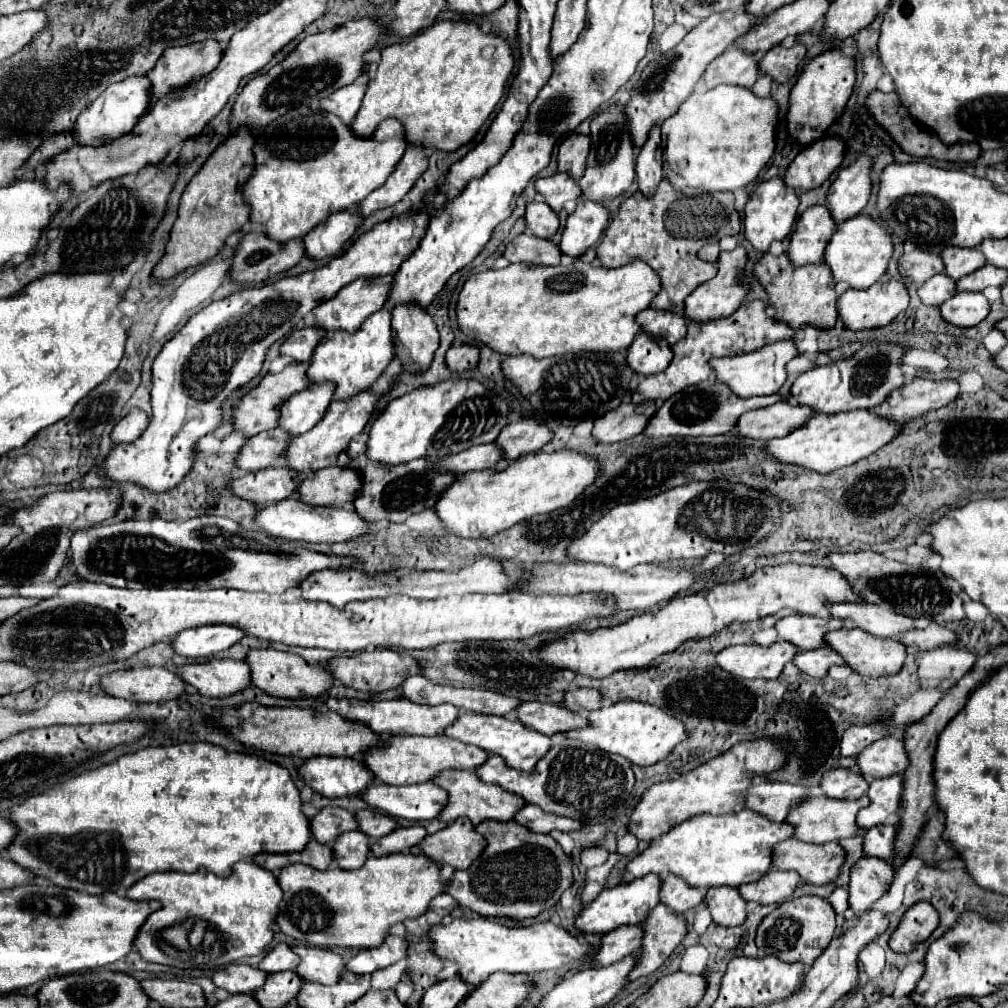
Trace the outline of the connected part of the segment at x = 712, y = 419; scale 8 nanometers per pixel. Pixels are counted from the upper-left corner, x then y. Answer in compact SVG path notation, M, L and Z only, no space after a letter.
M703 381L697 385L691 385L683 389L681 393L669 397L651 417L645 431L649 437L701 437L701 435L723 435L731 433L735 429L737 419L751 411L761 409L767 405L773 405L779 401L779 395L767 395L767 397L749 397L741 399L733 395L723 383L719 381Z

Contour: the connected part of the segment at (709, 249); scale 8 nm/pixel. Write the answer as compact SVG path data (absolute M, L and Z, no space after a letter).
M706 243L698 253L701 259L713 263L717 261L719 254L720 248L717 243L715 244Z

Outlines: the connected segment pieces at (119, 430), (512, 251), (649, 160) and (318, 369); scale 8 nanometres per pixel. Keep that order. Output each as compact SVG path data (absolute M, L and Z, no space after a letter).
M133 409L129 415L125 415L111 431L111 441L115 445L119 443L133 443L139 439L139 435L147 429L147 415L141 409Z
M531 233L517 235L507 247L503 257L509 263L525 263L525 265L559 265L561 253L559 247L547 239L533 237Z
M655 125L649 133L649 139L645 141L645 145L641 147L639 155L637 155L637 185L639 191L649 197L655 195L657 185L663 179L663 159L661 159L661 133L659 133L661 125Z
M381 309L373 313L357 333L333 333L323 343L319 343L313 351L311 365L307 369L307 377L311 383L323 383L331 381L335 383L335 401L345 401L347 397L355 397L357 393L363 393L371 389L371 385L377 381L377 377L383 373L383 369L393 359L393 343L391 343L391 313L387 309Z

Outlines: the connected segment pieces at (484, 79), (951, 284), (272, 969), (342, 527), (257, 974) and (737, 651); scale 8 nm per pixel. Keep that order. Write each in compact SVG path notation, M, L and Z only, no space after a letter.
M439 21L407 41L397 41L381 49L381 59L373 65L373 71L373 79L367 83L361 109L351 123L351 129L359 137L369 137L383 119L393 117L403 123L409 145L451 153L475 137L479 127L487 121L503 97L503 87L513 71L513 55L505 39L493 33L481 33L481 29L473 23Z
M943 273L931 277L929 281L925 281L923 285L917 287L917 295L919 295L921 303L931 305L931 307L943 305L943 301L951 299L955 293L957 293L955 291L955 281L949 279L947 275L943 275Z
M279 943L265 955L265 959L259 963L259 969L265 973L279 973L287 969L295 971L295 965L299 965L299 955L291 949L291 945Z
M287 497L275 505L267 505L259 509L253 519L267 535L275 539L303 541L303 543L339 543L359 537L367 533L371 527L349 507L313 507L303 501L295 501L293 497Z
M227 965L211 979L217 987L227 989L229 993L253 993L253 989L263 987L267 975L251 965Z
M777 641L769 647L761 645L733 645L723 649L717 655L717 663L721 669L731 675L745 679L777 679L783 667L793 661L799 649L789 641Z

